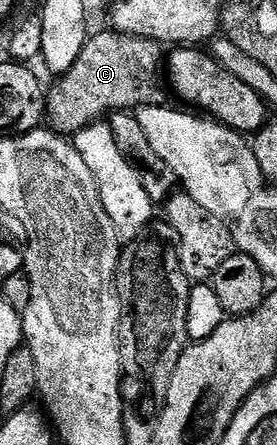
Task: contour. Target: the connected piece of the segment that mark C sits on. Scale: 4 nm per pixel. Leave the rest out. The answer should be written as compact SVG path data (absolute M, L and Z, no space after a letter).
M116 31L92 34L73 67L56 80L57 85L53 89L48 90L47 121L50 128L56 134L71 137L83 128L98 122L108 113L137 111L140 107L164 106L168 102L167 95L169 96L163 76L164 61L165 51L162 44L152 39L122 35Z

